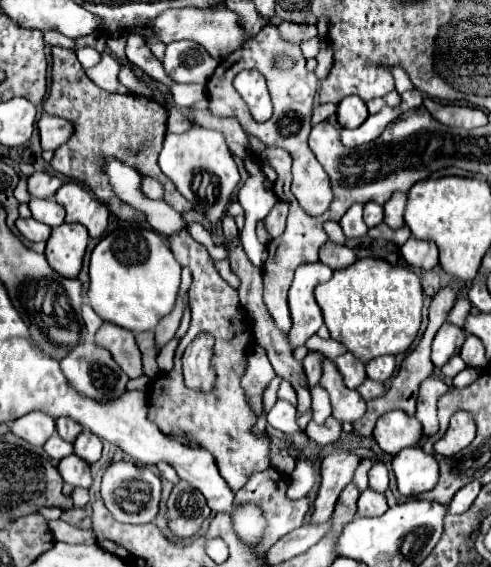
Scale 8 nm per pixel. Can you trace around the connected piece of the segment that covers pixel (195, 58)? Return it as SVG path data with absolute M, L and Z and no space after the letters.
M178 40L166 46L164 68L176 82L200 82L204 84L216 70L218 62L192 40Z

